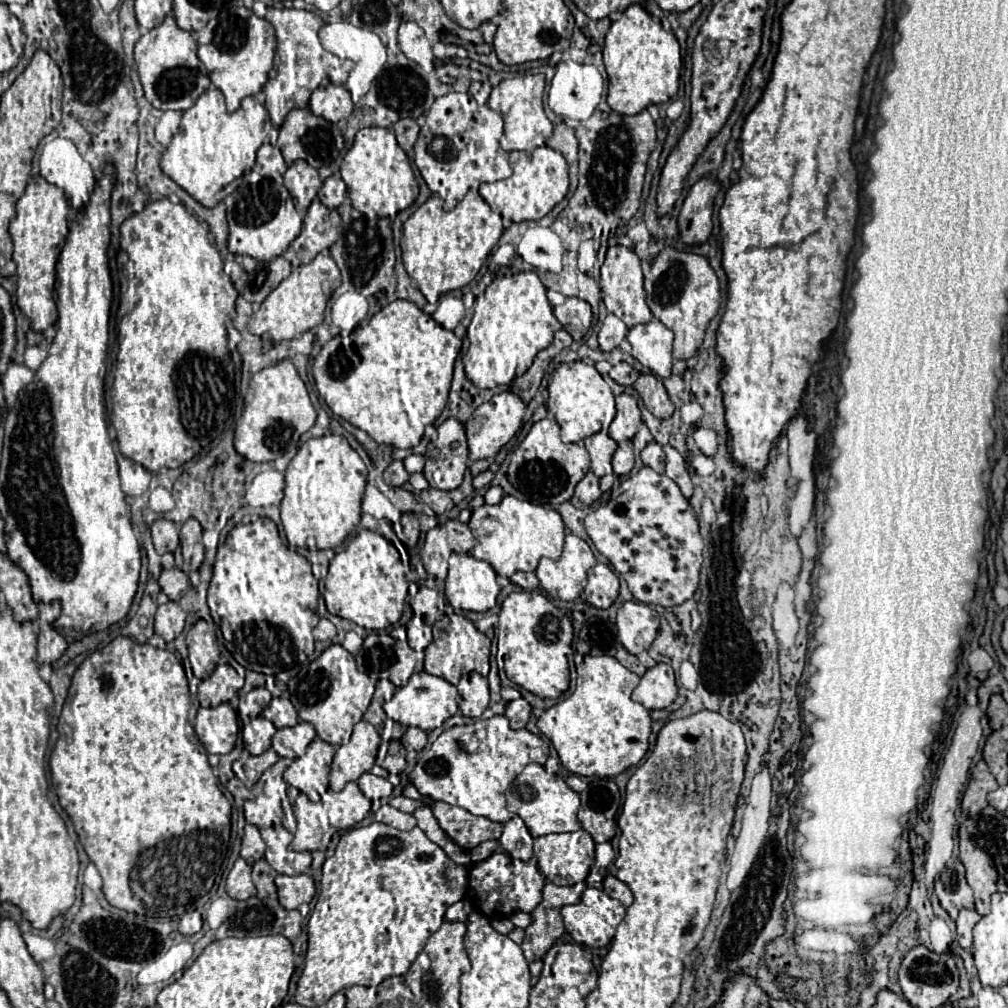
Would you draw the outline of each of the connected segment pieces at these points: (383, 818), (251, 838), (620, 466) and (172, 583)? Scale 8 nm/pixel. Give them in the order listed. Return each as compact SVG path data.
M383 805L379 811L374 813L374 819L389 825L389 827L395 827L399 831L411 831L417 825L413 815L407 815L407 813L399 811L399 809L391 807L391 805Z
M245 825L245 835L241 843L241 857L247 859L249 865L259 861L265 853L265 841L259 835L259 829L255 825Z
M621 443L613 455L613 473L627 475L633 469L633 449L629 443Z
M173 567L173 569L163 569L161 577L159 577L159 585L161 585L161 591L171 599L171 601L179 601L181 595L185 593L185 589L189 589L189 577Z

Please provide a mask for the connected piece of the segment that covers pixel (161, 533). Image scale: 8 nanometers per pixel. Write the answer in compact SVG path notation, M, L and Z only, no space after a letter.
M157 519L151 525L151 535L153 535L153 545L159 555L167 551L175 551L179 545L179 535L177 535L177 525L167 519Z

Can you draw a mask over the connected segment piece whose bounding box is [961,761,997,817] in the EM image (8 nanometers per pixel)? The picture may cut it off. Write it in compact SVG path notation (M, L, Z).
M979 761L975 765L975 769L971 771L971 781L969 781L963 801L961 801L963 815L971 817L971 815L977 815L979 811L983 811L987 807L987 793L995 791L995 789L997 789L995 777L989 773L985 761Z

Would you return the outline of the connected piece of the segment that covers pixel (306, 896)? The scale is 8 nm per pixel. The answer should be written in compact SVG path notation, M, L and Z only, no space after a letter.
M277 875L275 879L279 891L279 903L285 909L297 909L301 903L309 903L315 895L315 883L311 875Z

